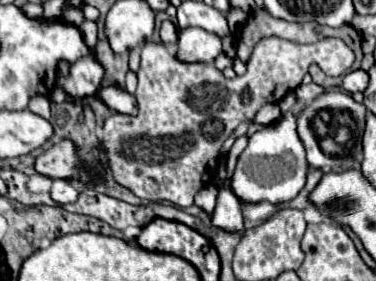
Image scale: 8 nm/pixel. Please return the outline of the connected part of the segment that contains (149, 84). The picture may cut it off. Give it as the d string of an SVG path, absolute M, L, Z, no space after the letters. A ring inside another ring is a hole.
M266 37L258 41L252 57L248 59L248 71L242 77L226 79L214 65L206 63L186 63L180 61L172 47L162 43L146 43L142 47L142 61L138 69L138 115L120 115L108 117L104 123L104 137L100 147L106 149L110 157L110 173L116 183L128 187L134 195L148 201L170 201L178 207L190 207L194 195L210 183L210 173L218 169L220 147L228 135L244 121L252 119L258 109L266 103L278 103L288 91L294 91L310 65L316 63L324 69L326 75L338 77L344 75L354 63L354 51L342 39L322 39L318 43L300 45L278 37Z

